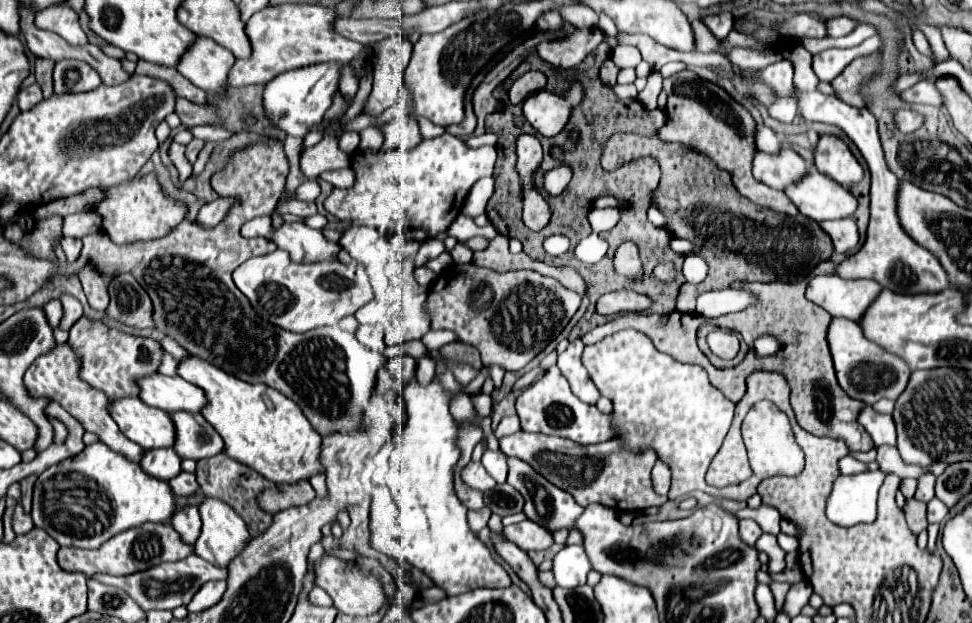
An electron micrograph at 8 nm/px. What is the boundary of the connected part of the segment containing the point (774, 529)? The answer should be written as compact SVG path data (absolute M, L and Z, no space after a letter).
M760 506L760 508L756 508L756 510L744 508L744 510L738 510L734 516L736 516L738 520L742 520L742 518L752 518L752 520L756 520L756 522L760 524L760 528L762 528L764 532L774 534L774 536L780 534L780 520L782 520L782 516L780 516L780 512L776 512L776 508L772 508L772 506Z

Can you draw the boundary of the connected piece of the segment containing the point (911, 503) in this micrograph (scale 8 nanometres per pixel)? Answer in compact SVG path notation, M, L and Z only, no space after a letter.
M908 500L906 502L906 520L908 520L908 526L914 534L920 534L922 530L928 528L928 520L926 520L926 504L918 504L918 500Z

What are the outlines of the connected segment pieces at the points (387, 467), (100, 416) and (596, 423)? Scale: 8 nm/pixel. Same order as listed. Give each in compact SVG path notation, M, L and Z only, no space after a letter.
M438 376L432 378L430 384L422 386L418 380L410 380L404 390L402 390L402 402L406 404L406 422L404 424L398 424L398 428L394 428L392 432L392 438L390 442L386 442L380 452L382 452L382 458L386 458L386 462L380 464L380 472L376 472L376 480L374 480L374 492L372 492L372 512L370 512L370 546L390 558L396 558L400 562L410 562L414 568L422 570L424 574L428 574L440 588L444 588L448 592L448 596L456 596L456 594L464 594L468 590L474 590L474 588L504 588L504 586L510 586L512 580L508 576L508 572L496 562L492 560L492 554L490 550L486 548L484 542L478 540L478 536L470 530L468 522L466 522L466 508L460 504L458 496L456 496L456 490L454 490L454 466L458 464L460 456L462 456L462 450L458 448L458 434L460 434L460 424L454 420L454 416L450 416L450 402L454 398L454 394L444 388L438 380Z
M68 344L56 346L56 352L50 352L48 356L40 356L24 374L24 384L34 396L48 396L48 398L60 402L84 426L86 432L98 434L100 440L108 448L112 448L114 452L120 452L124 458L128 458L132 462L140 462L140 458L144 456L144 450L136 442L128 440L120 432L120 428L116 428L116 422L112 420L112 416L108 412L110 400L102 392L96 392L96 388L88 388L88 384L84 384L78 378L78 360Z
M552 366L540 380L530 384L516 400L516 412L520 416L522 428L528 432L542 432L542 434L556 434L578 444L596 444L606 442L616 436L616 428L612 422L612 414L602 414L596 406L580 402L570 386L568 380L560 374L556 366Z

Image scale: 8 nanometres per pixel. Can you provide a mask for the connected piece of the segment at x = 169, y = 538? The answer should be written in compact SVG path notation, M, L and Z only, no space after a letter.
M144 524L142 528L132 528L132 532L122 532L120 536L114 536L98 550L78 550L78 548L60 548L58 550L58 564L64 570L76 570L84 572L86 578L92 578L96 572L106 574L128 574L138 572L142 568L150 568L162 562L176 562L184 556L192 554L192 546L184 544L180 540L180 534L170 524Z

